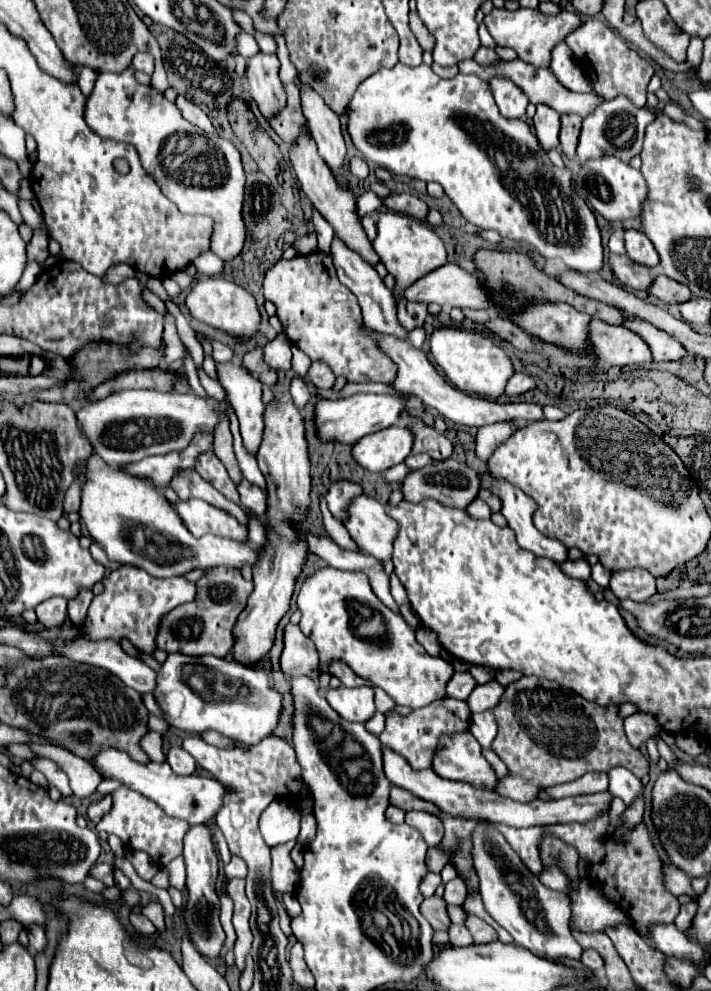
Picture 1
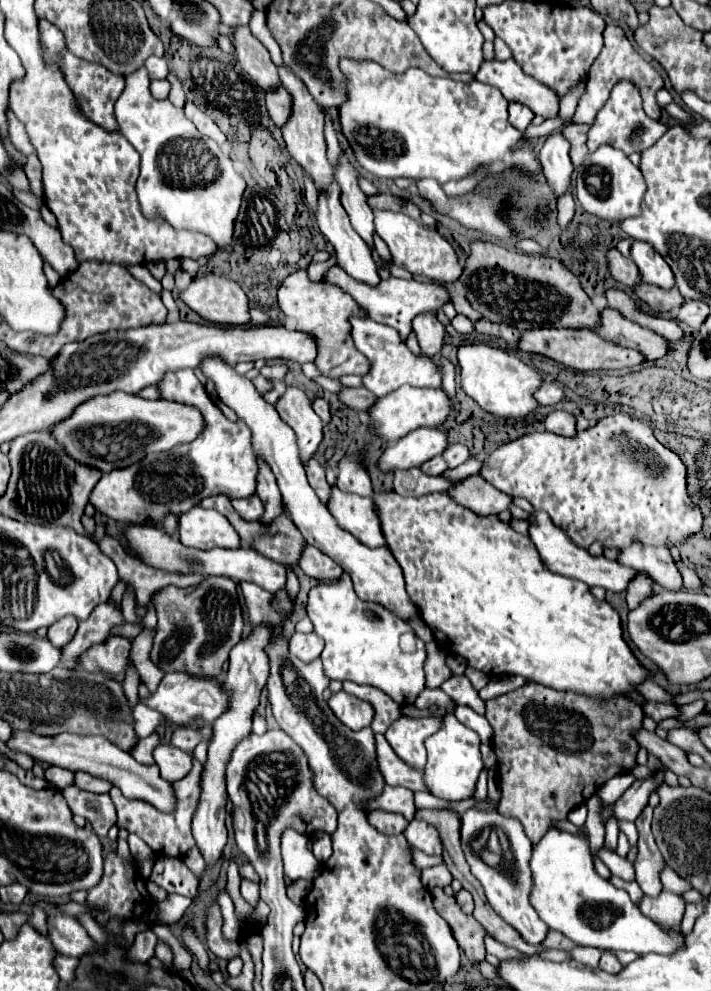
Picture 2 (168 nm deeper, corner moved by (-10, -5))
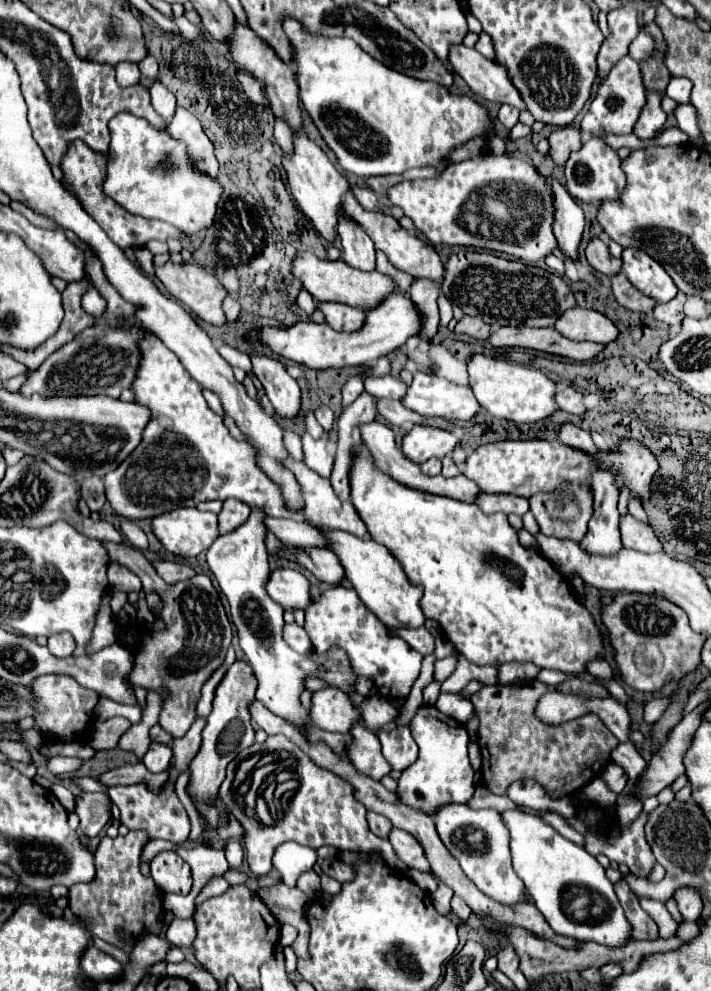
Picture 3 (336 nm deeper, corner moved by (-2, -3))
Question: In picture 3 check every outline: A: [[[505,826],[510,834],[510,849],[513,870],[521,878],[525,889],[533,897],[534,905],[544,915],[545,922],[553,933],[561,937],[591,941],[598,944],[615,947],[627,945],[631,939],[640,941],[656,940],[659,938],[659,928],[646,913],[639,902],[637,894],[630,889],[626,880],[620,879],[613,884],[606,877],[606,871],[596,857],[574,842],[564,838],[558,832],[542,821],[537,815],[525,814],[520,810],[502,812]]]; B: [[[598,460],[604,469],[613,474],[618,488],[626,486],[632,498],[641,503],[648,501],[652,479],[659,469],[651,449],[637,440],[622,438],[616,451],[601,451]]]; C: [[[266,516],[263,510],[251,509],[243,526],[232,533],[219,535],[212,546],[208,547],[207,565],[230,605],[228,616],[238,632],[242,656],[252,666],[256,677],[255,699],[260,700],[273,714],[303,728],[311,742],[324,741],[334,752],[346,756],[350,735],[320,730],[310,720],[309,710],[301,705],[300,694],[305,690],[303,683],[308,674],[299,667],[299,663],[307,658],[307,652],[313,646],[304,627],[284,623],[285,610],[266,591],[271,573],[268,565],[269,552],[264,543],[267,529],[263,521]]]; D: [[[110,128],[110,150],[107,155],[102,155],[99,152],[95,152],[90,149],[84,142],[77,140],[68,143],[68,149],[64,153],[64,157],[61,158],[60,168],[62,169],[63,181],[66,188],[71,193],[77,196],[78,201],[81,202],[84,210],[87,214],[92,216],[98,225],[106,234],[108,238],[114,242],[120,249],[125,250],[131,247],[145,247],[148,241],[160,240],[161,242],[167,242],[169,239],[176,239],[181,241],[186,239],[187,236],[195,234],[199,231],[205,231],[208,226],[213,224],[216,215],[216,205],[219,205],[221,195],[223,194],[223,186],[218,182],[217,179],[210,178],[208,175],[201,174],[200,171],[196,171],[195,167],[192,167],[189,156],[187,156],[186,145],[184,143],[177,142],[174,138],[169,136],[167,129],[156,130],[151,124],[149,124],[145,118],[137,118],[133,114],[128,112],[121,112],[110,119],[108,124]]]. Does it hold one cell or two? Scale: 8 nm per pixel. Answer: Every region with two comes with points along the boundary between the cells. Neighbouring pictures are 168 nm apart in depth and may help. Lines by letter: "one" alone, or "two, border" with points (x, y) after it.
A: two, border (613, 884), (615, 896), (629, 924), (631, 938)
B: one
C: two, border (285, 624), (281, 629), (283, 641), (292, 649), (306, 655)
D: two, border (108, 154), (101, 191), (128, 212), (165, 221), (179, 229), (186, 236)

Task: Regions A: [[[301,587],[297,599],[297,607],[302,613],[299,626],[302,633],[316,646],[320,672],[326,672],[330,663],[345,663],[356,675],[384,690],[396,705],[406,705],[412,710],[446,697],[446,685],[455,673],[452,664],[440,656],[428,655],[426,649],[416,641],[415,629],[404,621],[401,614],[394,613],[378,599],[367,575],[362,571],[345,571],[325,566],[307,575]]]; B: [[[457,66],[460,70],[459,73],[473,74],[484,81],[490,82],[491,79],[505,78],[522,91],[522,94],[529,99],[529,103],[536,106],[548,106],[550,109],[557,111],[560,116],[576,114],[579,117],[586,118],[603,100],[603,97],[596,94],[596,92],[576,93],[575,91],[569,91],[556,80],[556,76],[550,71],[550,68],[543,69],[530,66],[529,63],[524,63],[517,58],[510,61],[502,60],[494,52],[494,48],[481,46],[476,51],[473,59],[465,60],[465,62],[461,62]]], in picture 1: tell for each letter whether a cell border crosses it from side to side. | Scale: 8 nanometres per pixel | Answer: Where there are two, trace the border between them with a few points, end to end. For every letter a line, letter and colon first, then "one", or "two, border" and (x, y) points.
A: one
B: two, border (473, 59), (481, 63), (494, 63), (499, 59)

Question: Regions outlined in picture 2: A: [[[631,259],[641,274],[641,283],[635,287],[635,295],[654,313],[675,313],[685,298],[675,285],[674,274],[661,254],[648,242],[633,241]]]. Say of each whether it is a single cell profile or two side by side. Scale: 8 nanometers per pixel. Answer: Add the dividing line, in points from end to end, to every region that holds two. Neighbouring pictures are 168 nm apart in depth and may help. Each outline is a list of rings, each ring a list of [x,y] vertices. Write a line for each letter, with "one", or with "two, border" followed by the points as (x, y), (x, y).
A: two, border (641, 282), (665, 288), (675, 285)

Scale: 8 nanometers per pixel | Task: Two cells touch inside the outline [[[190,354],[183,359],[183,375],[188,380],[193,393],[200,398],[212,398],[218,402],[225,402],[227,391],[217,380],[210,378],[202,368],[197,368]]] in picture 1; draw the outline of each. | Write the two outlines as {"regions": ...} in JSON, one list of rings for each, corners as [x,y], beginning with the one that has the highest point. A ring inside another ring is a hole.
{"regions":[[[[186,354],[183,359],[183,375],[188,380],[188,384],[190,384],[193,393],[200,398],[208,398],[207,393],[204,388],[202,388],[201,383],[199,383],[198,370],[195,363],[192,360],[193,358],[190,354]]],[[[197,368],[199,383],[201,383],[202,388],[205,389],[208,398],[215,399],[218,402],[225,402],[227,397],[227,391],[224,390],[222,384],[217,380],[210,378],[202,368]]]]}

